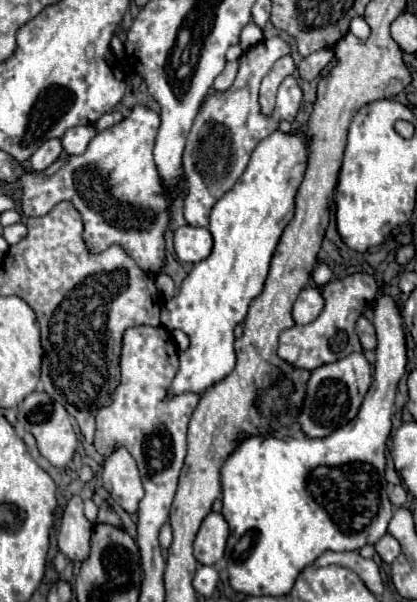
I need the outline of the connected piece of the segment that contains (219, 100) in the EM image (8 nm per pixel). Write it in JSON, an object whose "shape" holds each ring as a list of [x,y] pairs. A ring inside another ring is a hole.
{"shape":[[[281,37],[263,39],[255,47],[243,53],[239,73],[233,85],[227,91],[217,91],[205,99],[193,129],[189,133],[185,153],[183,153],[183,171],[187,181],[187,197],[185,197],[185,219],[189,225],[209,227],[209,213],[213,205],[235,185],[249,163],[249,155],[257,147],[261,139],[275,133],[281,121],[293,121],[303,99],[303,91],[293,76],[286,77],[277,91],[277,105],[269,119],[261,115],[257,95],[259,83],[269,73],[275,61],[289,55],[289,43]]]}

